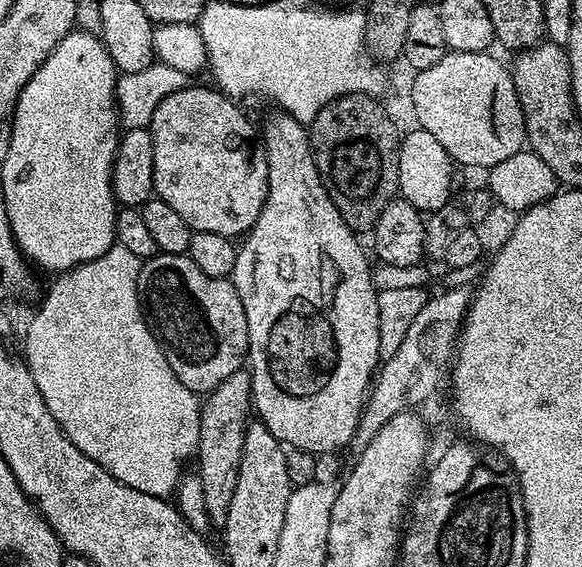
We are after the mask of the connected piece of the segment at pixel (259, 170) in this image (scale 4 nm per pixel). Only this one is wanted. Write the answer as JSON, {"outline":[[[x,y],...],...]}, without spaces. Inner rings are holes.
{"outline":[[[187,85],[176,93],[168,93],[152,113],[148,130],[152,137],[154,195],[172,205],[172,209],[184,217],[191,232],[242,237],[254,226],[256,217],[260,217],[268,189],[266,148],[256,127],[254,131],[253,125],[238,107],[241,106],[235,100],[213,86]]]}

